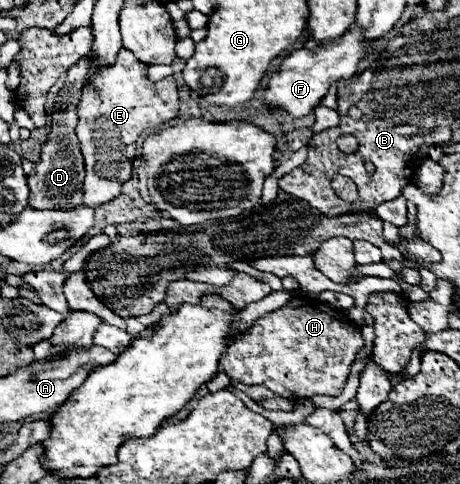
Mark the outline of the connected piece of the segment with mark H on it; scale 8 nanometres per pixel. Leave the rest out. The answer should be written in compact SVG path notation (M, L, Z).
M297 297L291 299L287 305L283 305L281 309L275 309L259 317L245 335L235 339L227 347L219 365L223 367L223 371L231 381L239 381L245 385L263 385L273 393L277 393L279 397L291 401L303 401L315 395L339 395L347 381L349 367L361 345L363 337L359 333L359 327L355 327L343 311L333 309L315 297Z

